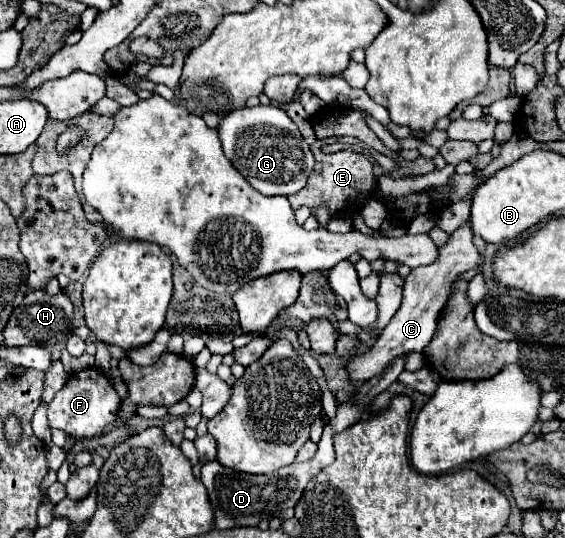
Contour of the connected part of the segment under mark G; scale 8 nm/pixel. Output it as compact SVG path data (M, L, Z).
M258 105L242 107L226 115L218 127L224 155L244 175L250 185L262 195L292 195L298 193L312 173L314 155L300 135L296 123L280 107Z

